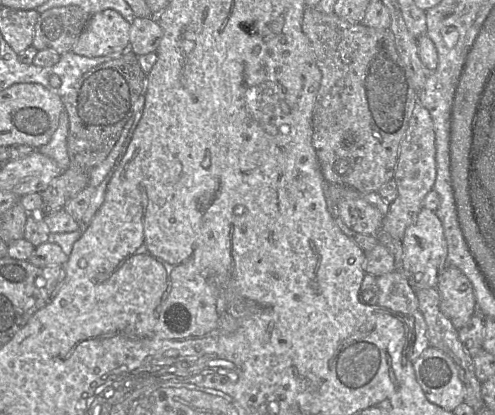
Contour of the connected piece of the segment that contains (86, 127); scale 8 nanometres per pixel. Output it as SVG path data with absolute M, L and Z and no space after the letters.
M128 49L117 58L86 72L69 92L61 97L69 119L67 150L70 165L40 193L40 217L57 213L88 186L90 171L107 158L127 121L131 116L134 119L135 103L141 94L145 94L146 76L139 65L138 56Z

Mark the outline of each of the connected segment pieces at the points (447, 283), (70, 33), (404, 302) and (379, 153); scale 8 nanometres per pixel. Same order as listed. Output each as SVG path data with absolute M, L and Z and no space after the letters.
M448 265L440 274L436 288L440 295L440 308L456 330L460 330L476 313L476 300L469 279L456 267Z
M76 5L50 8L39 14L32 45L38 50L55 50L62 55L72 47L91 15Z
M394 270L377 278L378 305L399 315L409 315L418 310L416 290L402 271Z
M306 7L302 31L307 36L316 57L322 78L313 111L312 144L324 179L359 193L378 192L394 178L400 143L408 127L418 91L413 87L406 67L397 50L389 28L369 27L326 14L315 7Z

